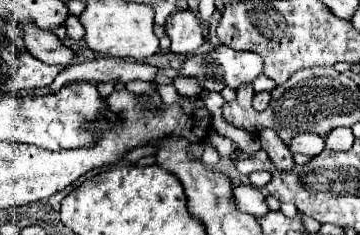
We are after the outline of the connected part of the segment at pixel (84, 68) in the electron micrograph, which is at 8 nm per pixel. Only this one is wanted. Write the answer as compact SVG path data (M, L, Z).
M101 57L101 59L93 59L93 61L85 61L85 63L73 63L73 65L65 67L55 77L53 85L49 85L49 93L59 91L63 85L67 85L71 81L91 81L91 83L103 83L103 81L127 83L133 79L155 81L157 73L159 73L159 69L155 65Z

